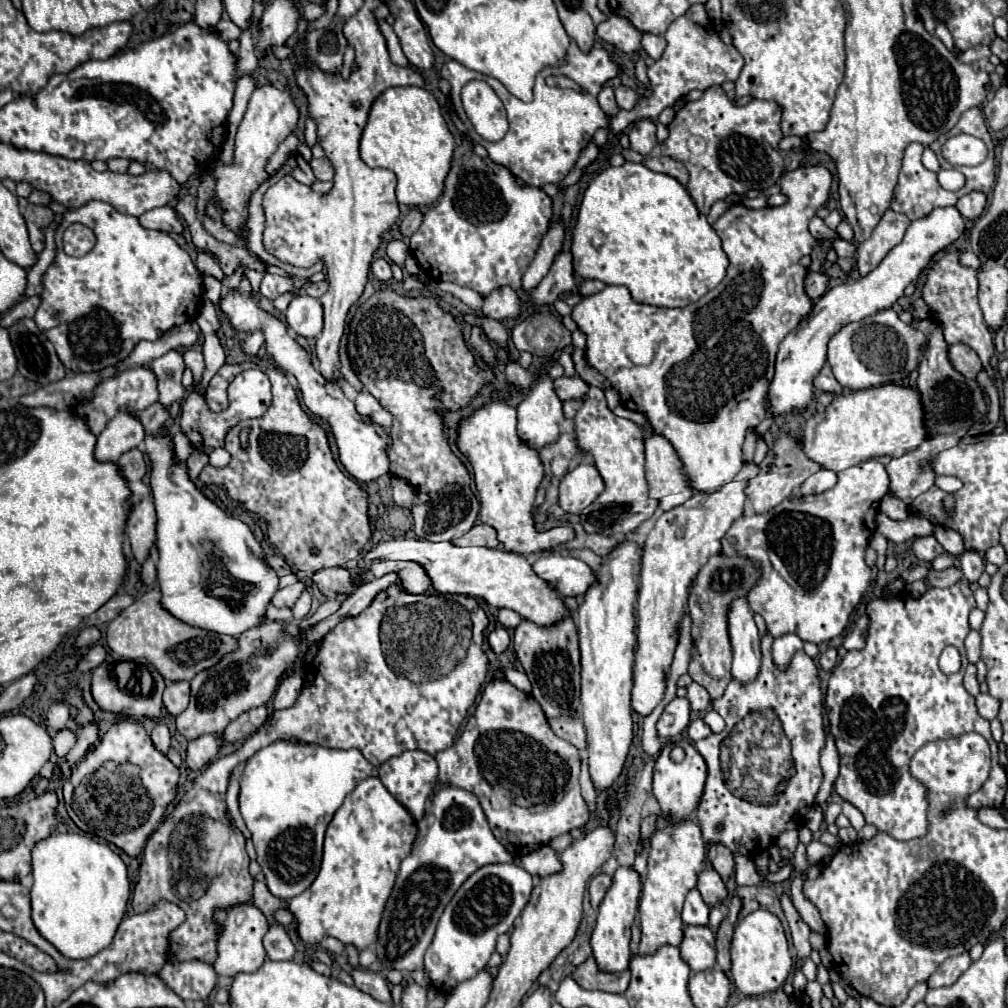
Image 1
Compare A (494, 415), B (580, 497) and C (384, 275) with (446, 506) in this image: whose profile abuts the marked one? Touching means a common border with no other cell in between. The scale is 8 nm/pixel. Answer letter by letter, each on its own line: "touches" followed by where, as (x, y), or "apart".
A: touches (478, 502)
B: apart
C: apart

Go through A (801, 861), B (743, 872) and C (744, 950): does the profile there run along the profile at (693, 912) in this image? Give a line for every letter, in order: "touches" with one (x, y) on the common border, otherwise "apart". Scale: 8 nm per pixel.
A: apart
B: apart
C: apart

